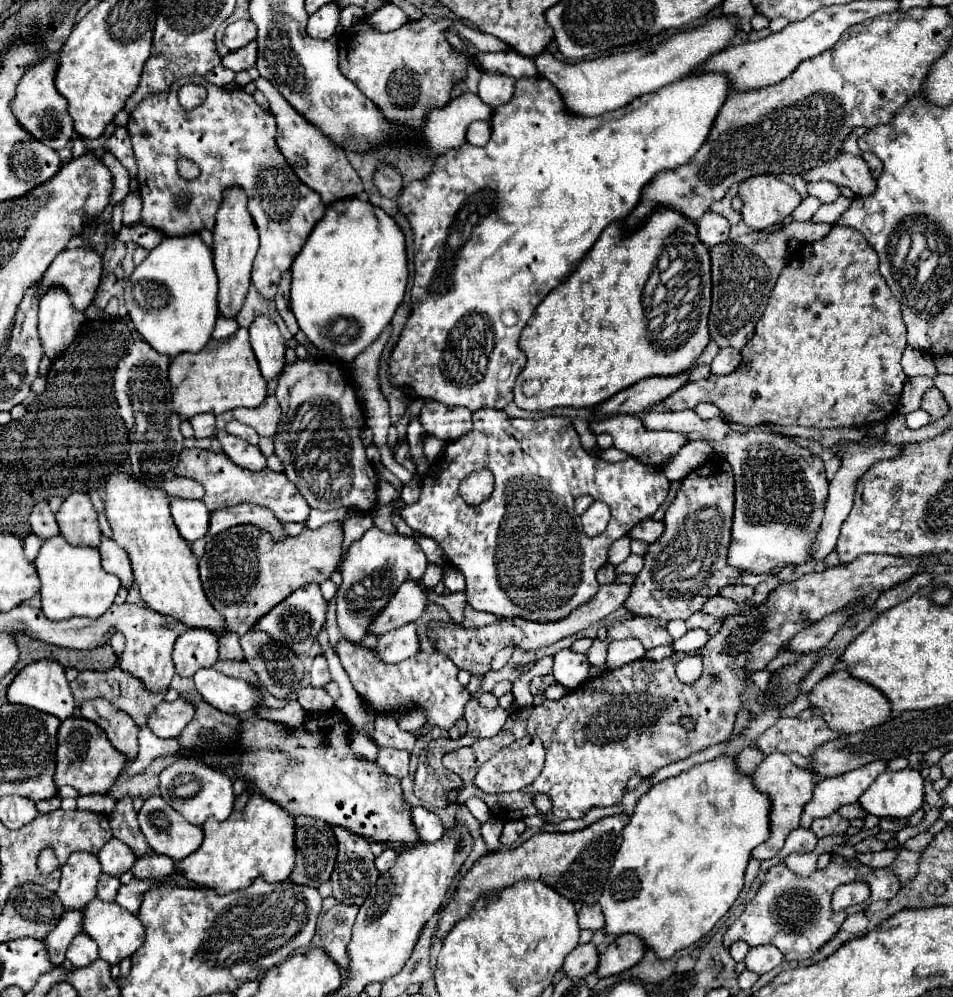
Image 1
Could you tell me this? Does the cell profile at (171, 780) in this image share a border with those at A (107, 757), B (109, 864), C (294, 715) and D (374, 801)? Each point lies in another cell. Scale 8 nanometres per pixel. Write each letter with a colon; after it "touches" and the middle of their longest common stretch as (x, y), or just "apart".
A: apart
B: apart
C: apart
D: touches (226, 772)

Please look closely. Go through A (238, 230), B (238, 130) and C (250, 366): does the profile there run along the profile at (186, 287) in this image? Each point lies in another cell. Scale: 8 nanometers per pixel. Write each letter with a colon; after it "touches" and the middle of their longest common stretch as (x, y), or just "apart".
A: touches (217, 281)
B: touches (181, 235)
C: touches (187, 351)

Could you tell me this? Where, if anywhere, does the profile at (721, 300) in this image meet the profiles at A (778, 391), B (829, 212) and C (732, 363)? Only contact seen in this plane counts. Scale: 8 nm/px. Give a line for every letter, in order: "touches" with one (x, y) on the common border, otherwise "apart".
A: touches (767, 303)
B: touches (821, 222)
C: touches (731, 347)

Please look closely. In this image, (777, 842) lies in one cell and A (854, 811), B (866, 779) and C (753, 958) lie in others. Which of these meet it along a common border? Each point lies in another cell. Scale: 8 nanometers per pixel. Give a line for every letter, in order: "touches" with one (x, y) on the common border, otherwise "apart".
A: apart
B: touches (807, 802)
C: apart

